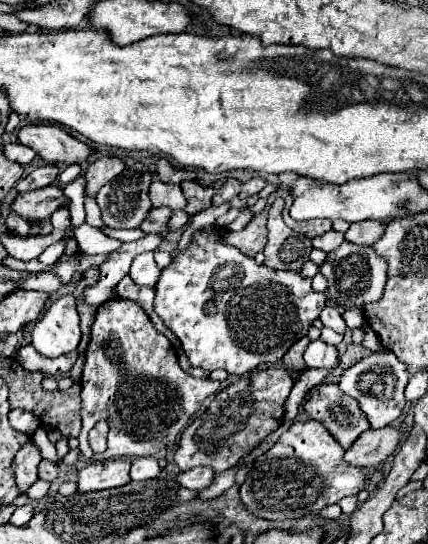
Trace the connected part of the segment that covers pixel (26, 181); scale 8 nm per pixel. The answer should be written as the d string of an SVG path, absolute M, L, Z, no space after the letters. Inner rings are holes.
M42 165L38 169L34 169L28 177L20 179L16 189L22 193L22 191L32 191L32 189L40 189L40 187L46 187L46 185L52 185L58 177L58 167L56 165Z

